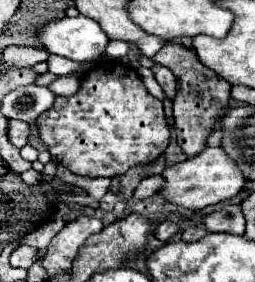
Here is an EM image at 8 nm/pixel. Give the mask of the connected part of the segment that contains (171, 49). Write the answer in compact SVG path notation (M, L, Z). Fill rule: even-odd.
M182 45L164 47L162 51L158 51L158 55L154 55L154 61L168 67L178 81L178 91L176 91L176 97L172 101L174 129L176 129L180 149L184 151L184 155L188 159L192 159L206 149L206 141L208 141L210 133L214 131L214 125L218 121L222 121L222 117L228 111L230 83L226 79L222 79L220 75L216 75L212 69L204 67L198 61L196 53L182 47Z

